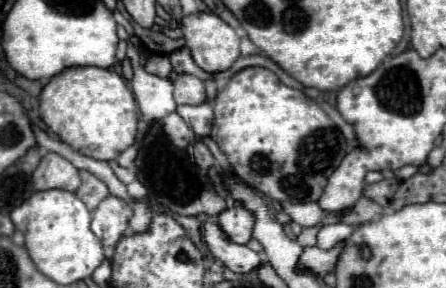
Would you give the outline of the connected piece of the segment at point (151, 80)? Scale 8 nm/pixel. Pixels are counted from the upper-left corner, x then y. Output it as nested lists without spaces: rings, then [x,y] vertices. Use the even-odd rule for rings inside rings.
[[[128,43],[127,58],[133,68],[132,92],[138,102],[138,108],[142,112],[142,118],[146,124],[152,124],[154,120],[162,120],[166,114],[176,110],[176,102],[172,98],[172,82],[170,78],[160,78],[154,74],[148,74],[140,66],[139,53],[133,44]]]

